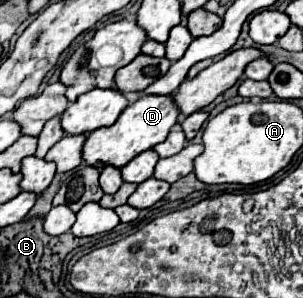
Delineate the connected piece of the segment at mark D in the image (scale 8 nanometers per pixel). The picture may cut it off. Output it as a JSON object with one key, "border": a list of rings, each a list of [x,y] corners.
{"border":[[[142,95],[138,101],[134,101],[130,107],[122,111],[122,115],[116,119],[114,125],[100,127],[98,131],[88,135],[84,145],[86,165],[94,165],[98,169],[102,169],[104,165],[116,165],[116,167],[126,165],[138,153],[164,141],[170,129],[176,125],[178,115],[180,107],[176,105],[172,95]]]}

